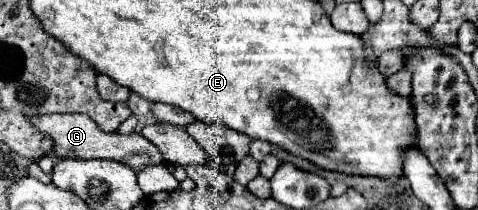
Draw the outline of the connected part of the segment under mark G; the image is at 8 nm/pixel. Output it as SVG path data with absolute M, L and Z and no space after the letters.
M40 115L34 117L32 123L46 135L50 135L56 141L56 155L58 157L84 157L84 159L112 159L126 163L136 173L150 165L164 163L162 153L144 137L138 133L120 135L120 133L104 133L94 119L88 115Z

